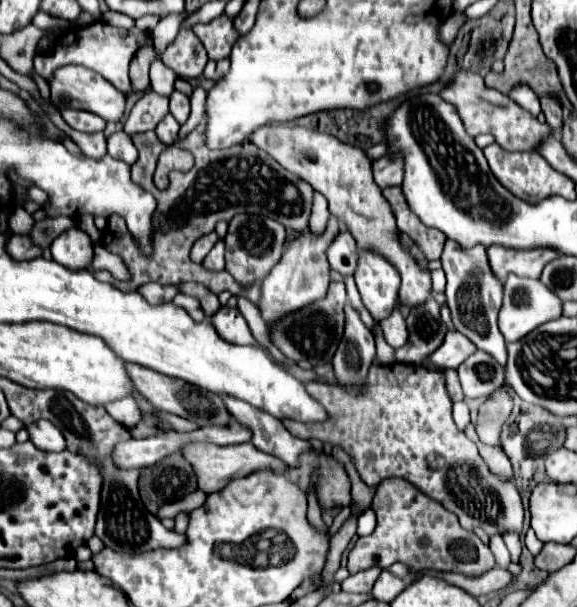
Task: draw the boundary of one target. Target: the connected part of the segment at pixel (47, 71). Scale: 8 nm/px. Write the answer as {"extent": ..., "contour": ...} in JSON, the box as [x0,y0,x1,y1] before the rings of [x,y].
{"extent":[34,22,142,96],"contour":[[[92,22],[86,26],[76,26],[66,30],[60,40],[56,40],[54,48],[48,50],[46,54],[36,52],[34,56],[34,70],[46,80],[50,82],[50,78],[54,76],[54,72],[66,64],[80,64],[86,68],[92,68],[94,72],[102,74],[108,82],[112,82],[120,92],[124,92],[126,96],[130,96],[132,90],[132,82],[128,78],[128,64],[132,60],[132,56],[136,54],[138,46],[140,46],[140,38],[142,32],[138,28],[132,30],[122,30],[122,28],[114,28],[106,22]]]}

